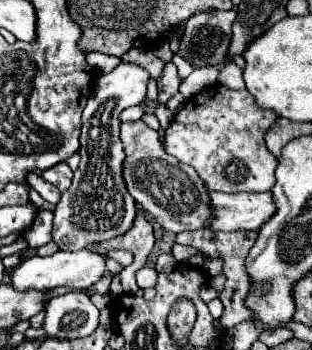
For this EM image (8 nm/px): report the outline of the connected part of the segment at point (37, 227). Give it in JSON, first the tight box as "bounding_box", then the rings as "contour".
{"bounding_box":[25,210,51,248],"contour":[[[41,210],[37,214],[37,218],[33,220],[31,228],[25,232],[25,240],[31,248],[39,248],[47,242],[51,242],[51,212],[47,210]]]}

